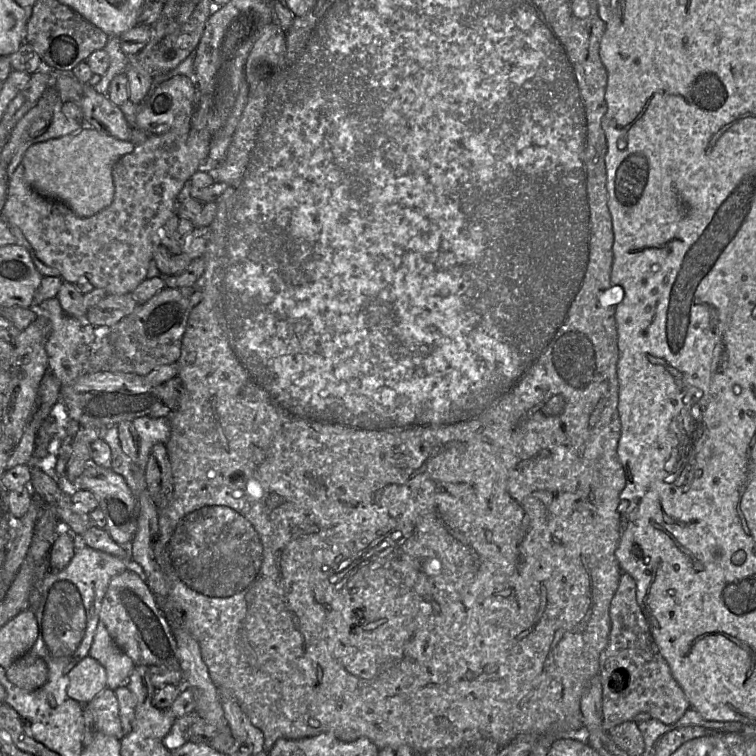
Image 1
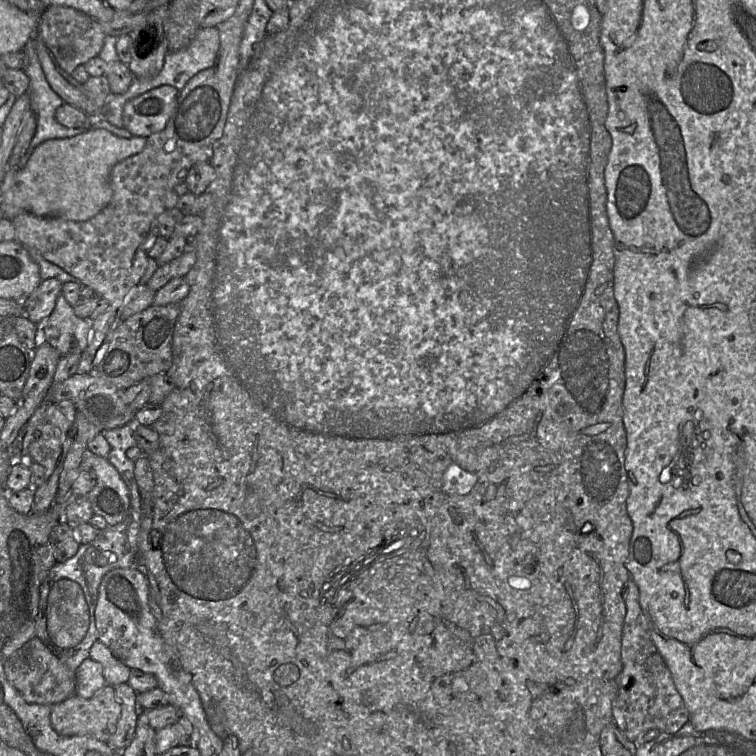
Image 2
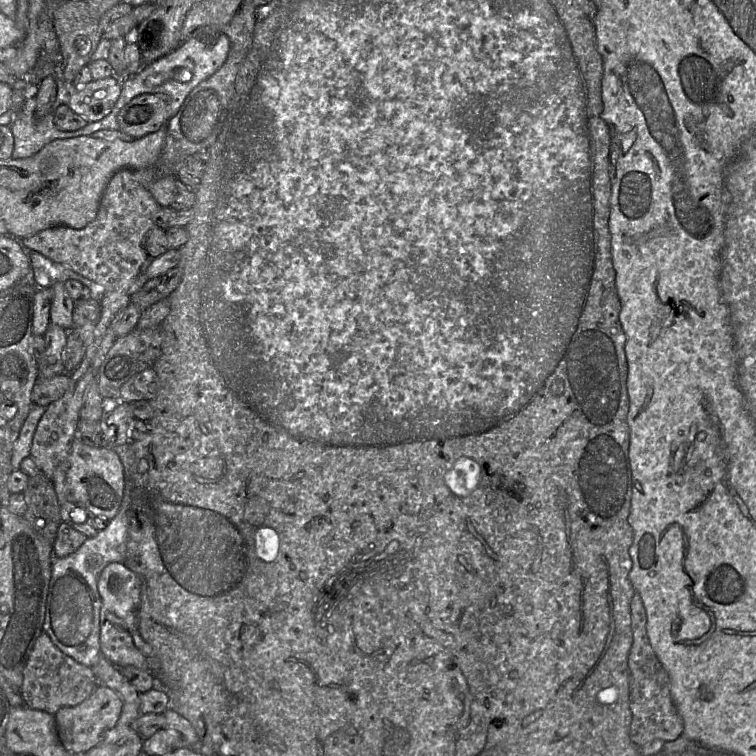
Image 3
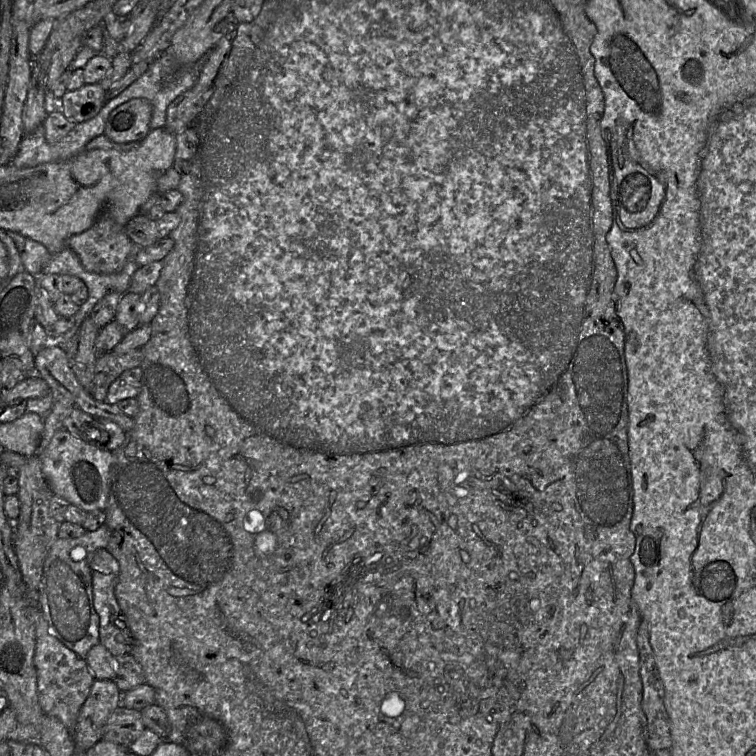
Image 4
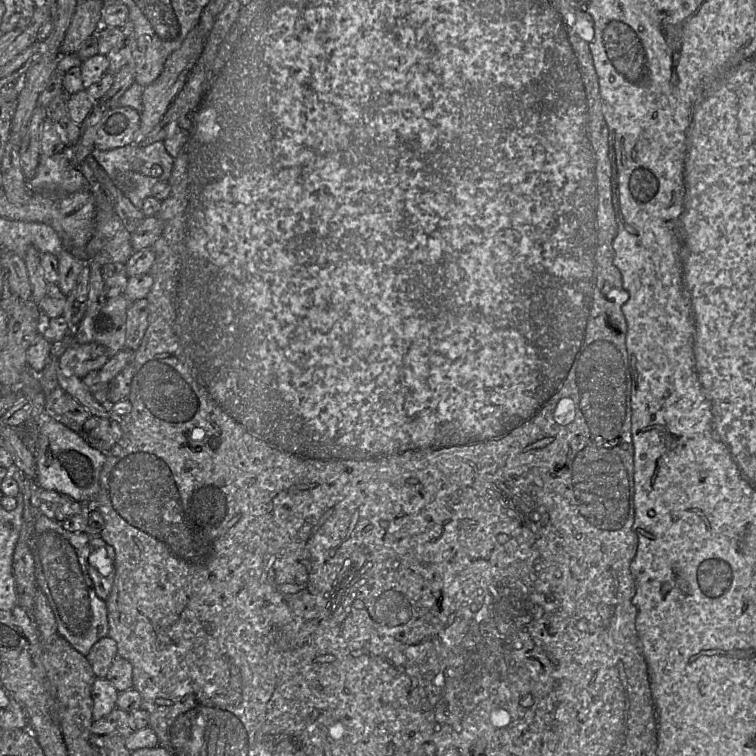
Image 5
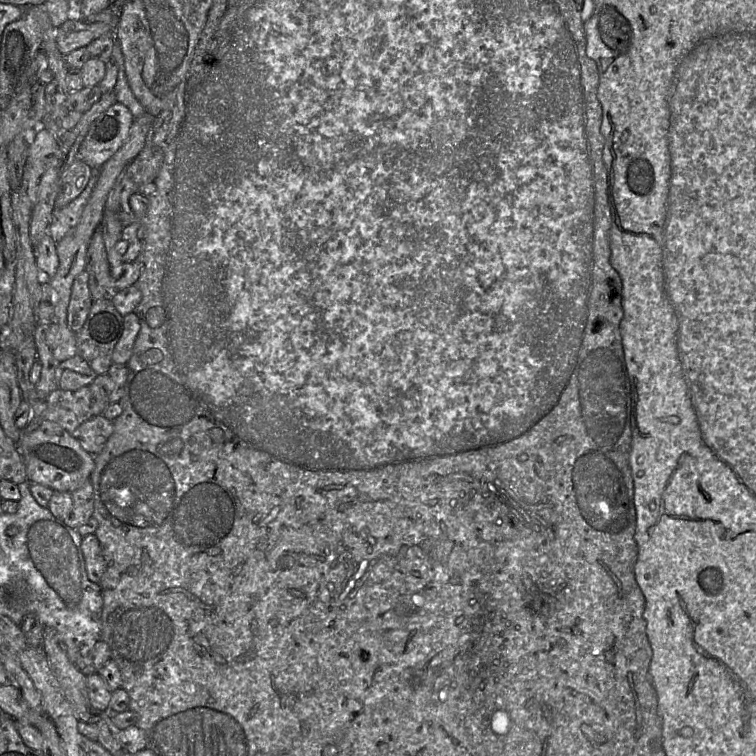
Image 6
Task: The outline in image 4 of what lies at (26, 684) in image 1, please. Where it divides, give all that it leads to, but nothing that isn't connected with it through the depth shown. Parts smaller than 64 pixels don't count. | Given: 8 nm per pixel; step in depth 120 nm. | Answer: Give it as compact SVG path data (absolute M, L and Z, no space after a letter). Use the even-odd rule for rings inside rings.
M43 614L38 617L36 624L34 664L37 671L38 701L41 709L45 714L58 718L72 734L95 677L85 659L80 658L50 633Z

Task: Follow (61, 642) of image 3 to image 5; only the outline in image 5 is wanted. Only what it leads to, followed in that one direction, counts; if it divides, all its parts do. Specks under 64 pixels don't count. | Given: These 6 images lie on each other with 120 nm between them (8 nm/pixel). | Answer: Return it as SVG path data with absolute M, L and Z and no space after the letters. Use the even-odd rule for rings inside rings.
M40 514L30 539L38 588L53 611L58 633L80 654L89 654L92 646L109 631L106 601L100 599L88 572L89 540L87 532L69 532L62 523Z

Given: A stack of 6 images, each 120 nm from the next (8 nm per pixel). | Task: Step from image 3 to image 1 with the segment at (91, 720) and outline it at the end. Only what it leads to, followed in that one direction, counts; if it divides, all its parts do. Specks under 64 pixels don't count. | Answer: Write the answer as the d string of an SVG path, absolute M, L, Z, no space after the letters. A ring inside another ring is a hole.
M105 688L94 699L84 707L89 709L93 715L96 731L121 740L123 735L119 703L113 690Z

